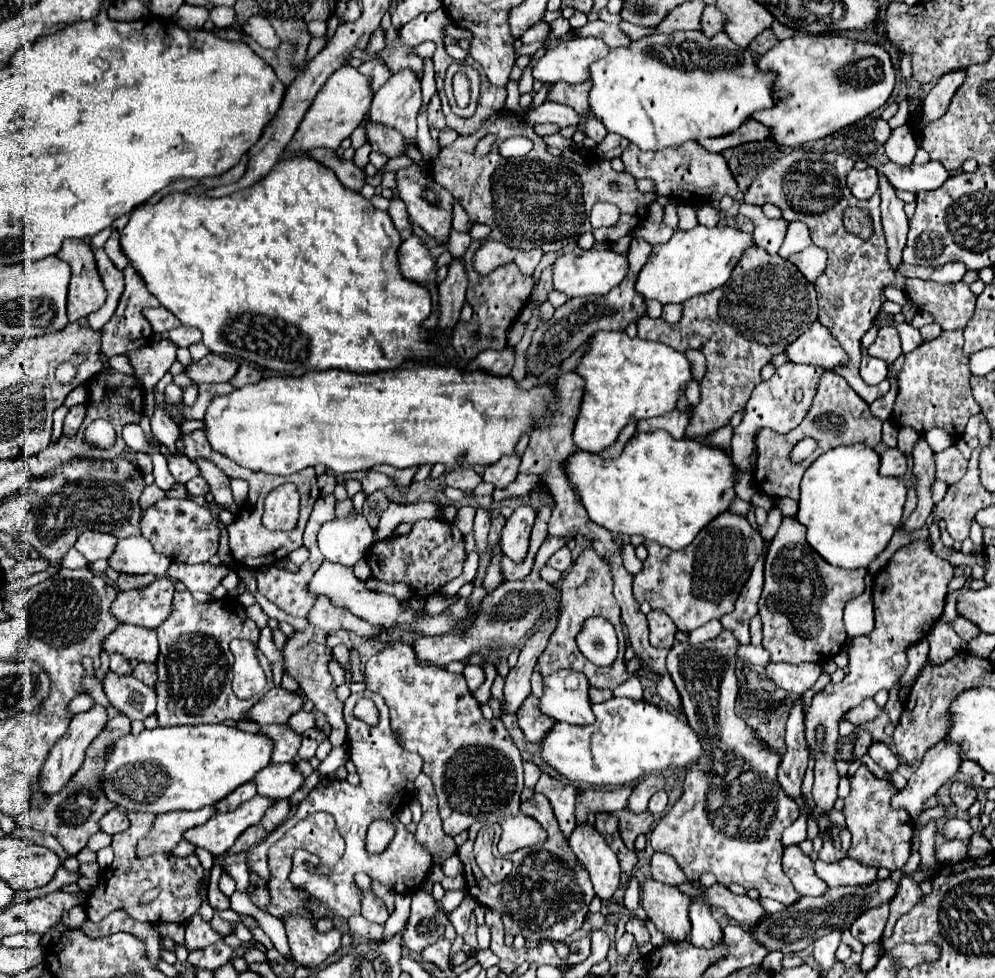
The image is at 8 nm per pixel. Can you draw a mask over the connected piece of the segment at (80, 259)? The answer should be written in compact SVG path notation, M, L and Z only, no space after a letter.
M65 240L57 256L73 270L67 296L67 316L69 322L77 322L99 310L107 298L107 292L101 284L89 244L83 240Z

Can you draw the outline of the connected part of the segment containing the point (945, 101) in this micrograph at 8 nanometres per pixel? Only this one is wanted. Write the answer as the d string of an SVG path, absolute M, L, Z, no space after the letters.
M957 70L951 72L947 76L941 76L937 80L937 84L931 88L931 92L927 94L927 98L923 100L923 112L921 112L921 130L935 122L937 118L941 118L951 102L951 96L955 94L955 90L959 88L959 84L963 82L965 70Z

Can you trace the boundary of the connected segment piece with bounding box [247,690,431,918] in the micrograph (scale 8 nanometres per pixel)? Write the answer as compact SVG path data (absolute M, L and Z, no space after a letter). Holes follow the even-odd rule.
M369 690L351 694L345 702L343 712L345 712L345 720L347 720L347 734L351 738L349 756L359 774L359 786L351 786L349 782L337 780L337 778L325 778L297 806L297 810L291 818L287 818L271 836L267 836L267 840L263 840L259 846L255 846L251 852L247 852L247 862L251 864L251 868L263 880L267 880L267 876L269 876L267 850L291 826L295 826L295 822L299 822L301 818L305 818L313 812L319 812L319 810L333 814L333 818L343 818L343 820L339 820L339 826L343 826L341 832L343 832L343 840L345 840L345 854L339 860L339 864L333 868L331 878L327 880L327 878L321 878L321 876L315 876L309 872L301 872L301 874L293 872L291 874L291 884L295 888L305 890L309 898L321 902L327 910L331 910L333 918L337 918L337 916L339 918L351 918L351 916L361 914L361 892L355 884L355 874L359 870L363 870L371 880L377 880L377 882L389 886L397 894L411 894L417 886L421 886L425 882L425 876L427 876L429 864L431 864L429 852L423 852L423 848L419 848L419 844L415 844L413 834L407 832L407 828L397 820L397 810L399 810L399 806L403 806L403 802L407 798L407 790L409 790L409 796L413 796L413 792L415 792L413 780L421 772L421 758L411 754L411 752L403 752L403 748L399 748L397 736L393 736L393 730L389 726L385 700L381 696L377 696ZM361 698L369 698L375 702L375 706L379 710L379 724L369 726L363 720L355 718L353 708L355 708L357 700L361 700ZM337 800L339 800L339 804L337 804ZM373 820L391 820L391 824L395 826L395 836L381 854L367 852L367 828Z

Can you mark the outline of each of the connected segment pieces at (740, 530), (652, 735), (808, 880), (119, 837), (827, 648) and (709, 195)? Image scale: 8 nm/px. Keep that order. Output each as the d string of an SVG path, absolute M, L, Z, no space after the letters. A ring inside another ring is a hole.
M723 512L723 516L717 516L715 522L703 528L685 550L675 552L649 540L645 540L645 548L649 556L643 562L643 570L635 574L635 600L639 604L649 602L651 608L665 612L681 632L689 634L733 610L743 584L765 550L765 538L745 516Z
M611 698L601 704L593 704L595 724L591 726L573 726L557 722L553 730L543 740L543 758L557 768L563 776L575 782L595 784L595 786L623 786L625 782L637 782L645 772L661 772L669 766L673 768L691 768L703 756L701 740L693 732L693 728L673 716L669 710L659 710L655 704L645 700L629 700L629 698Z
M797 844L787 846L783 852L783 872L793 882L795 890L801 896L821 896L827 892L827 884L815 874L813 860L801 852Z
M131 810L127 816L131 820L131 828L113 836L111 848L115 852L115 860L103 872L103 876L99 878L97 886L93 888L93 892L87 900L85 910L87 910L89 920L99 922L107 914L111 914L115 910L123 910L129 916L133 916L135 920L149 922L149 924L187 922L201 906L201 898L197 894L197 884L199 884L199 878L203 876L203 868L199 864L199 858L195 854L191 854L187 858L179 858L179 856L173 856L171 852L157 852L157 854L139 858L137 842L149 834L151 824L157 818L157 814ZM151 888L159 888L159 896L155 900L151 900L149 904L141 904L141 896Z
M785 516L765 554L765 588L759 600L759 616L763 622L763 648L771 654L771 662L801 664L801 662L825 662L825 658L827 660L835 658L847 642L843 626L843 608L851 598L857 598L859 594L865 592L867 568L847 572L831 566L809 546L805 534L807 528L795 516Z
M689 140L679 148L667 148L663 152L643 152L639 146L629 144L621 154L625 170L633 178L651 178L657 184L657 194L679 198L687 204L709 204L723 196L735 196L739 192L737 182L727 166L723 154L705 150L699 142Z

